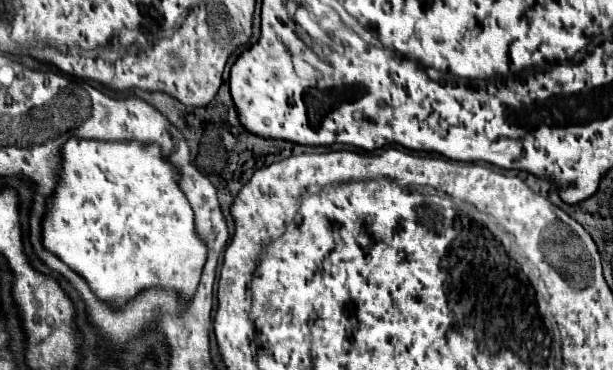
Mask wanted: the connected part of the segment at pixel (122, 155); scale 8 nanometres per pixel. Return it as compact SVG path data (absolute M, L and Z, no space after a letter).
M70 139L64 145L62 159L62 179L56 193L48 199L48 213L42 223L44 247L58 255L76 273L80 273L90 283L92 291L114 307L120 307L124 301L136 297L136 293L148 287L178 289L190 297L198 285L200 271L206 261L206 247L194 233L192 209L176 185L174 169L162 157L160 147L132 141L100 143Z

